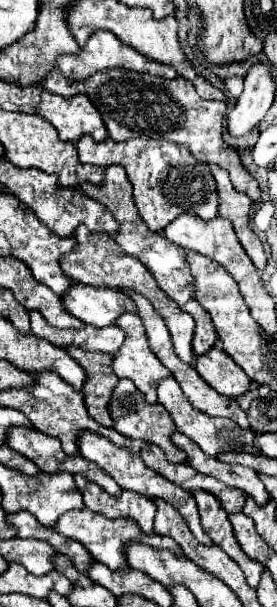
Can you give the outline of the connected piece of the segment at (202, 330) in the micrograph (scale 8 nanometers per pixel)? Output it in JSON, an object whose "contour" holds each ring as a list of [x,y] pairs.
{"contour":[[[190,300],[182,306],[182,310],[186,310],[188,314],[194,316],[196,320],[196,330],[194,330],[194,354],[200,356],[200,354],[206,354],[214,342],[216,342],[216,330],[214,330],[214,324],[210,320],[210,314],[206,314],[206,310],[202,310],[202,306],[196,302],[196,300]]]}

